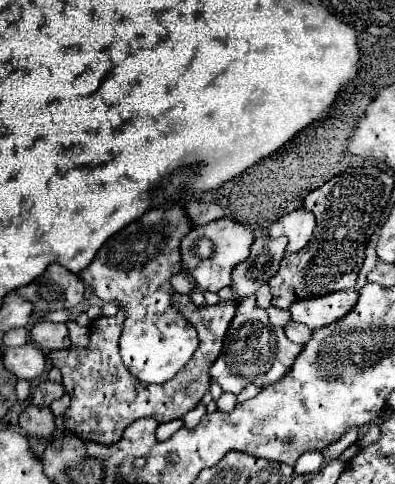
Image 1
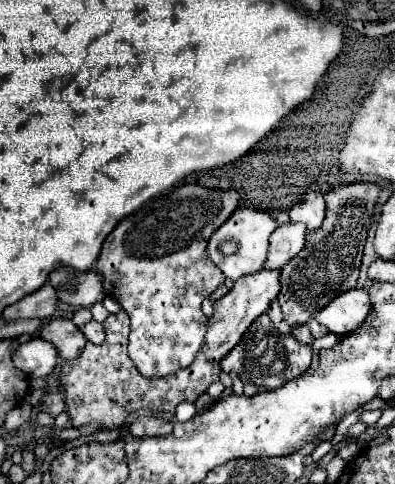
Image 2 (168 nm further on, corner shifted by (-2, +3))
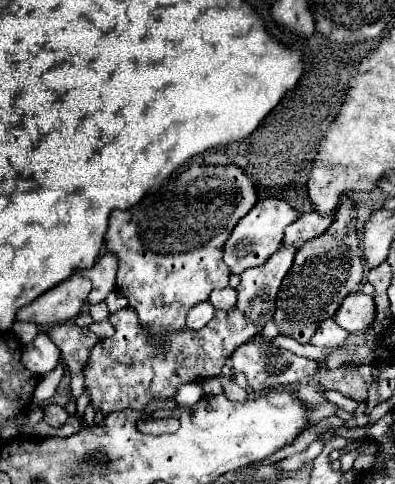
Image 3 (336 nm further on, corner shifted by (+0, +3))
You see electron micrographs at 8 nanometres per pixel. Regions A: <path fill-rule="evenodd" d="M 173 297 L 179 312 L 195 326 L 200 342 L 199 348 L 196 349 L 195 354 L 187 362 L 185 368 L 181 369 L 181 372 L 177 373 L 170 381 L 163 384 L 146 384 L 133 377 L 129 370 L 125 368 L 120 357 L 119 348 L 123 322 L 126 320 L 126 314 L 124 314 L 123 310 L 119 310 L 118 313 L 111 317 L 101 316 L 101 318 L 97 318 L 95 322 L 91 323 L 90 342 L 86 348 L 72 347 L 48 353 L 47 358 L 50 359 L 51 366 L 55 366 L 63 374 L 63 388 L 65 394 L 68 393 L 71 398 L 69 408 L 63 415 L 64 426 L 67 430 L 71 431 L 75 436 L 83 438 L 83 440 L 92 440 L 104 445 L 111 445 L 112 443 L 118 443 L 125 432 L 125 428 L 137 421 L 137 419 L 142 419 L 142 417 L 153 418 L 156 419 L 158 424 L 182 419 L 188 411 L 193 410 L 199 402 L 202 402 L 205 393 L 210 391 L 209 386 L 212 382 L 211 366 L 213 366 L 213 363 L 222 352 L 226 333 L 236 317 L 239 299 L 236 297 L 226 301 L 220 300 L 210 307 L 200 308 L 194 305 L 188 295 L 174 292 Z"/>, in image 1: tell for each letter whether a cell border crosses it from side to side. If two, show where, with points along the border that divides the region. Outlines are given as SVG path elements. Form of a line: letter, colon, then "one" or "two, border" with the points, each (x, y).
A: one

